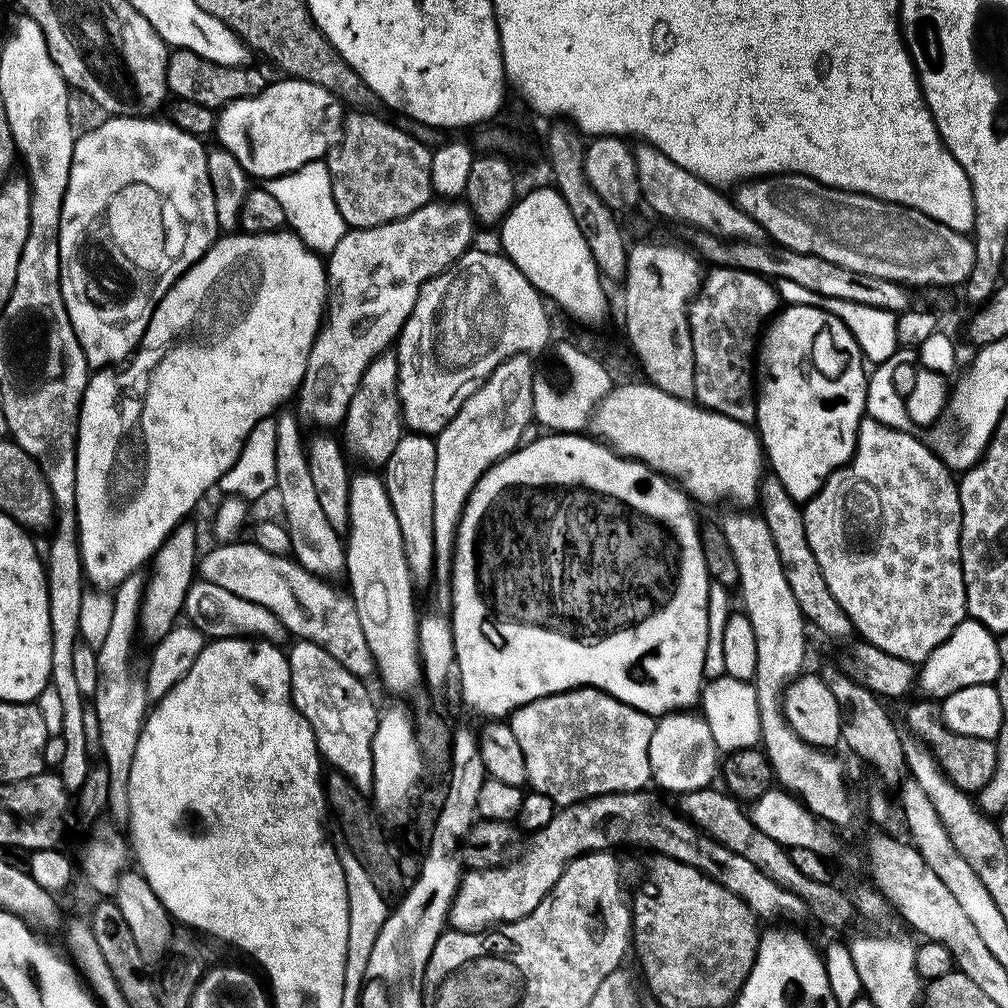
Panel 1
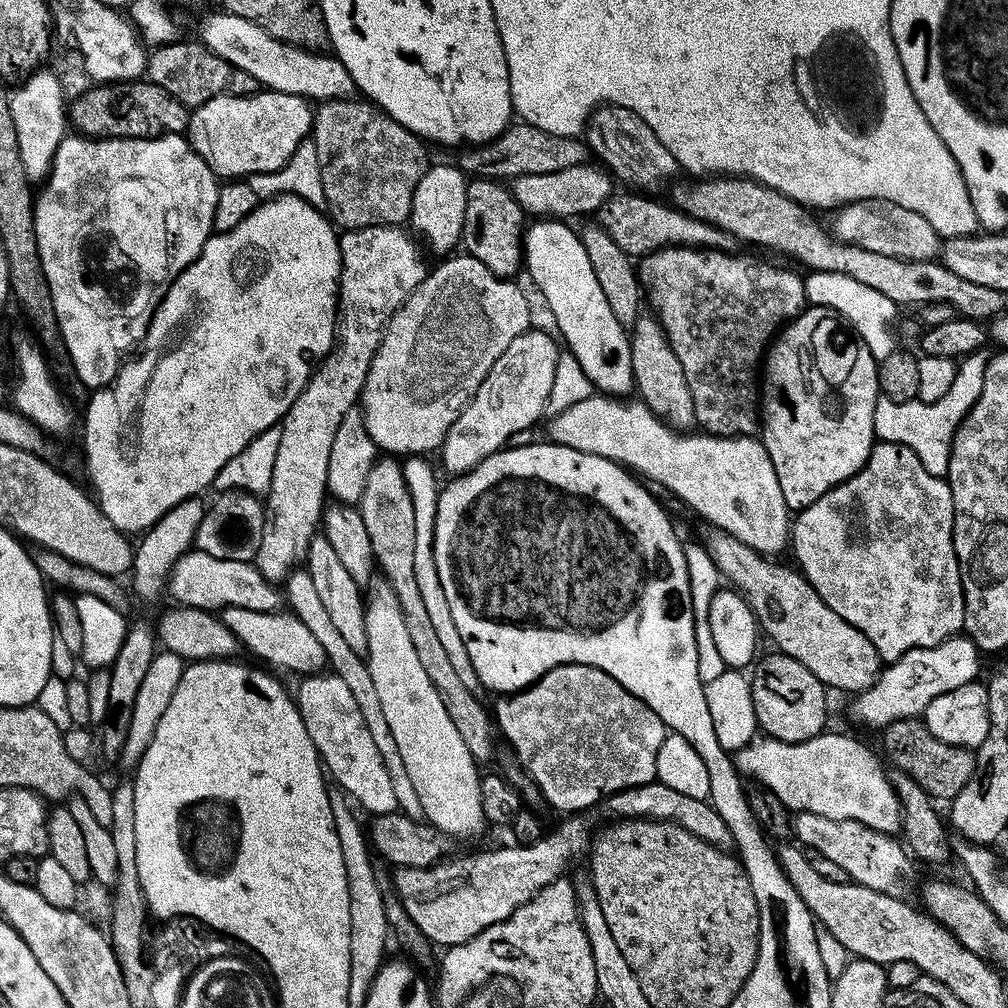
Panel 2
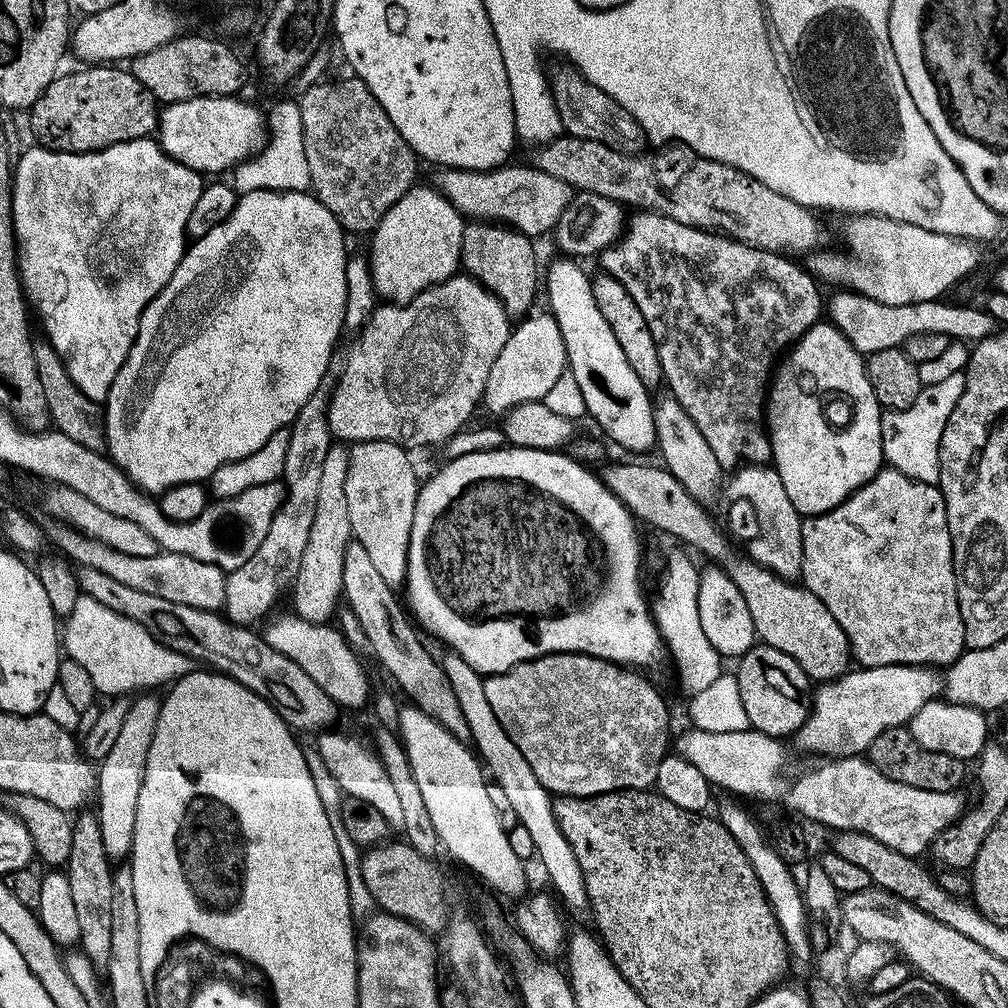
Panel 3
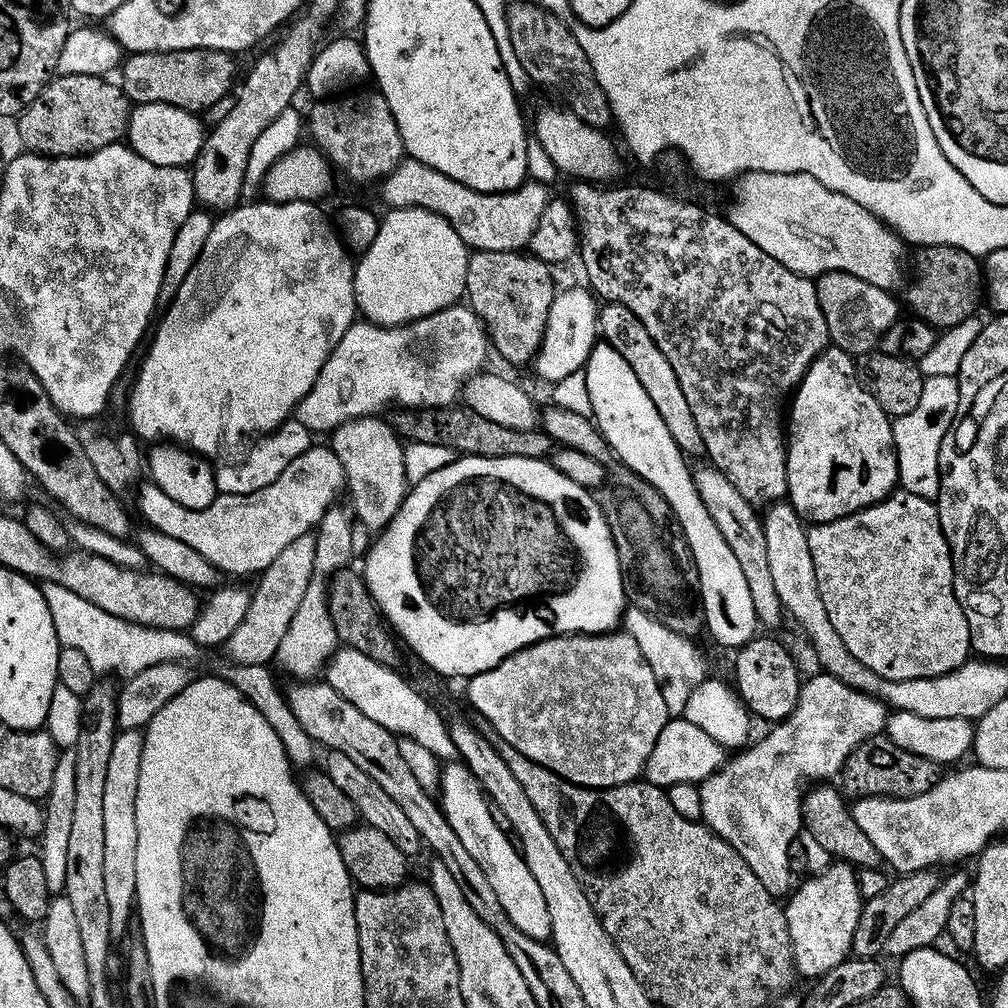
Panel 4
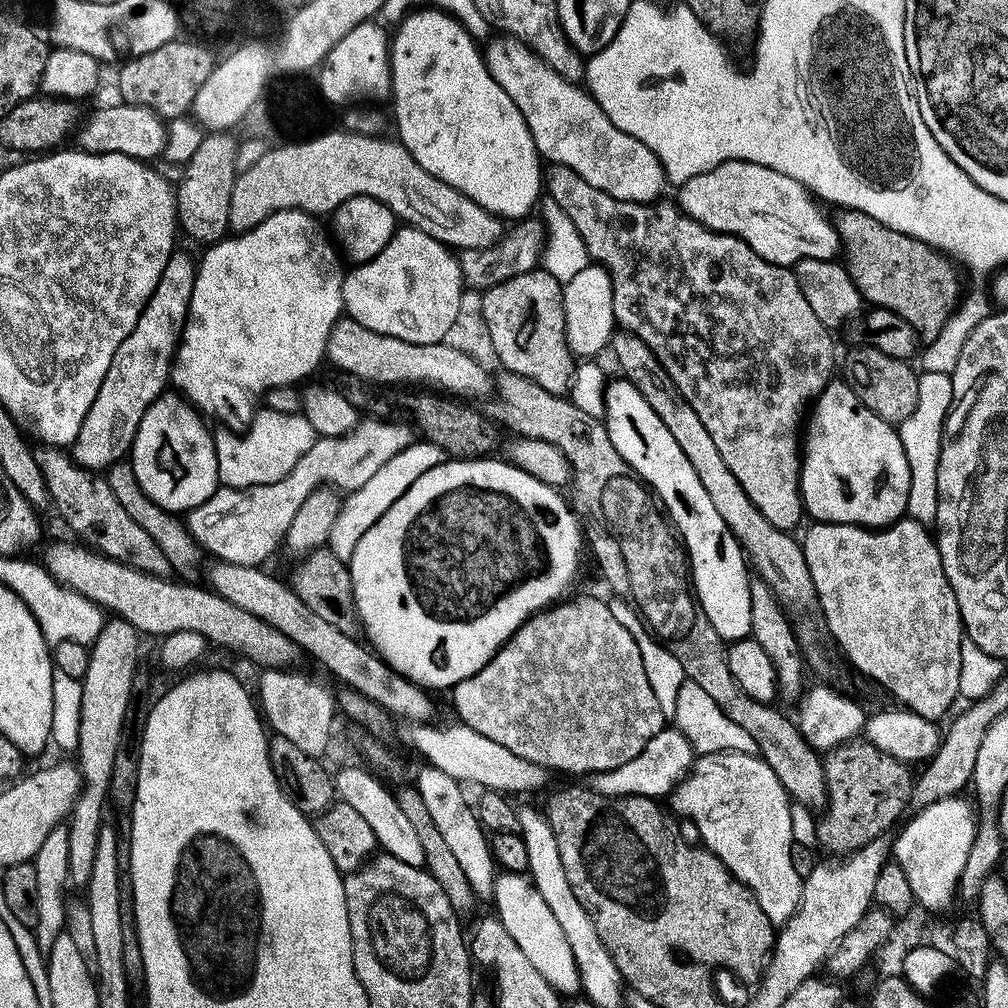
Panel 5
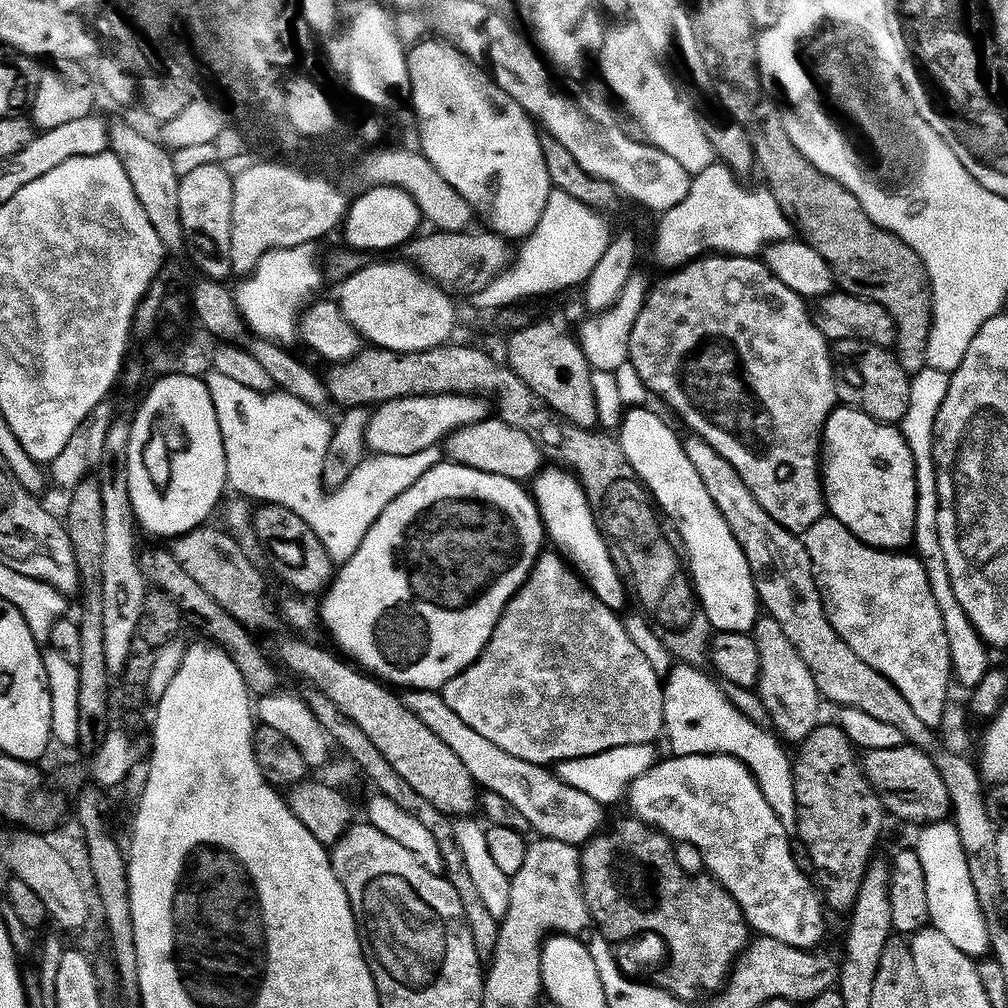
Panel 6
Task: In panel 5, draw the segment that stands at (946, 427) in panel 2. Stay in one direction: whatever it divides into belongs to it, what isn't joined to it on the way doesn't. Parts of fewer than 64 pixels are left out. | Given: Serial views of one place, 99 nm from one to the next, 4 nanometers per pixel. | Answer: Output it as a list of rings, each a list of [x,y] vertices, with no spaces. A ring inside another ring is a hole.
[[[921,371],[918,375],[918,406],[914,414],[898,425],[900,441],[906,450],[906,462],[910,462],[910,494],[908,495],[907,515],[925,526],[931,525],[936,518],[940,505],[938,486],[940,485],[940,441],[944,439],[944,419],[952,409],[952,378],[946,373],[928,373]]]

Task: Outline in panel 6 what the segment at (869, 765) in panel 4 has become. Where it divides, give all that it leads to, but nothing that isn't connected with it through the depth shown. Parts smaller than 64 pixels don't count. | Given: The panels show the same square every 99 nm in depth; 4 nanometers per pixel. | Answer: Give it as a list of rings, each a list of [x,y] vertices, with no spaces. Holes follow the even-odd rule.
[[[817,723],[812,733],[799,741],[797,748],[800,749],[796,756],[794,752],[795,835],[810,852],[814,868],[828,875],[818,880],[823,903],[836,912],[847,913],[856,900],[864,873],[873,859],[872,847],[880,836],[886,811],[872,784],[864,777],[857,753],[852,753],[852,741],[839,723],[824,723]]]

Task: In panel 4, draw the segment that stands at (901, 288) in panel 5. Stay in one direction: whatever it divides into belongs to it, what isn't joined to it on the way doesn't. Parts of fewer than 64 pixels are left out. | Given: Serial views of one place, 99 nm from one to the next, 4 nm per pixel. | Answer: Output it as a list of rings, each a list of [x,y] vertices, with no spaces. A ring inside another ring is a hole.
[[[949,244],[921,247],[916,256],[916,284],[904,292],[903,303],[917,320],[932,324],[937,330],[958,326],[977,315],[986,300],[984,269],[977,257]]]

